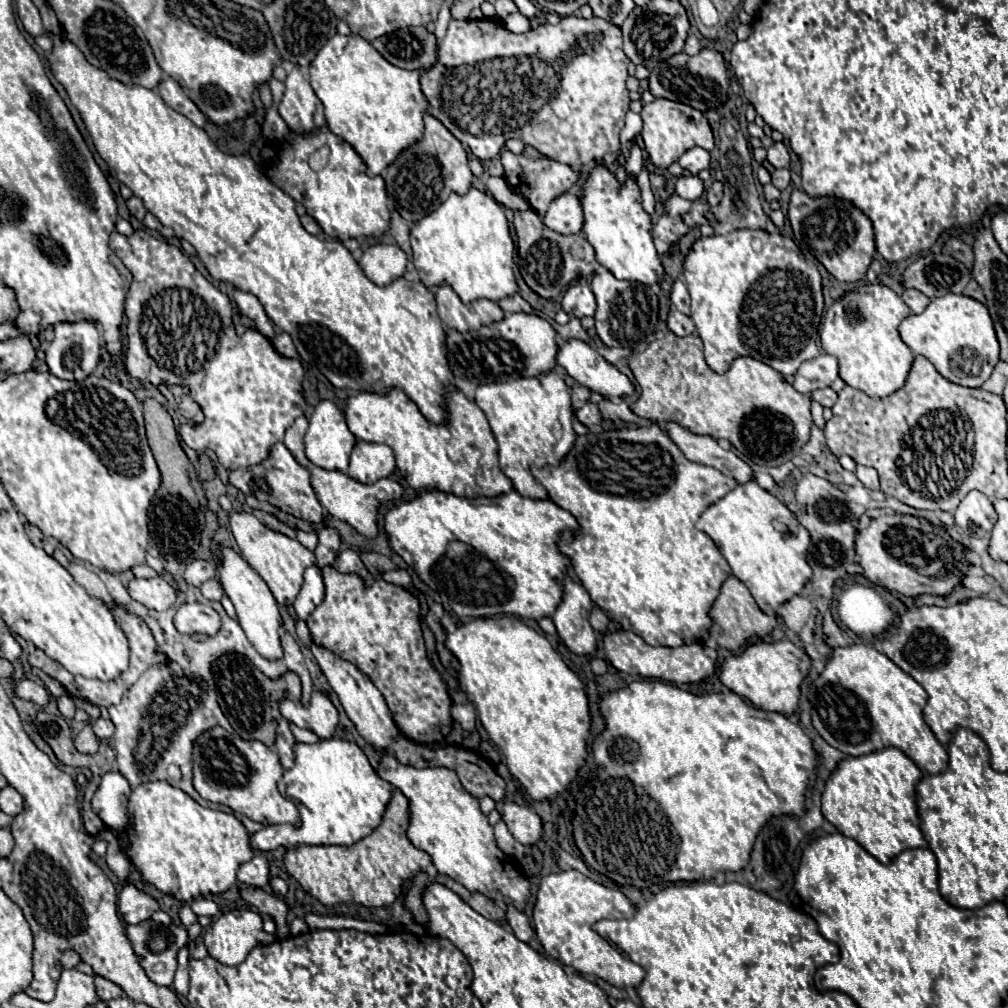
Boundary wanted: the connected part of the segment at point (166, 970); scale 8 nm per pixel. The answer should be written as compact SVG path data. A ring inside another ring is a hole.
M146 920L142 924L128 926L126 936L142 958L142 966L150 980L162 986L172 986L178 966L178 950L188 942L186 928L180 924L164 926L160 922Z

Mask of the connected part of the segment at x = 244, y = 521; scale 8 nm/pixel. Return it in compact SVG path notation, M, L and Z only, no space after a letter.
M220 496L220 506L222 510L228 514L228 522L230 522L230 530L236 538L236 544L244 556L244 560L262 576L262 580L268 584L270 592L274 594L278 604L292 604L296 594L300 592L302 586L302 574L308 566L312 566L316 562L314 552L310 552L308 548L304 548L298 540L292 540L280 532L274 532L270 528L266 528L254 514L250 512L234 512L232 504L226 496Z

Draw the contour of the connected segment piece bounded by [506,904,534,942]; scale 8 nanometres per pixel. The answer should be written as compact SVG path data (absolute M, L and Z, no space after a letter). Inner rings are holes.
M512 904L506 908L506 922L518 940L528 942L532 938L534 932L532 932L532 926L528 924L528 918L520 910L516 910Z

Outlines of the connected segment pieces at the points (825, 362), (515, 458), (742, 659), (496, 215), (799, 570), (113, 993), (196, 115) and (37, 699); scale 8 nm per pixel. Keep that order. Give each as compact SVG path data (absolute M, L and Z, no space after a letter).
M820 354L808 362L804 362L794 380L794 388L802 394L812 394L818 388L830 386L838 378L838 362L834 356Z
M552 370L534 378L518 378L500 384L482 384L476 388L476 404L490 422L498 442L500 468L512 480L514 488L528 498L546 498L544 486L532 476L530 464L560 464L576 440L572 430L570 392L564 380Z
M760 640L748 644L742 654L734 654L722 662L720 682L738 696L750 700L756 708L772 710L780 714L792 714L796 710L800 684L808 674L808 668L810 668L808 654L790 640L780 640L780 642Z
M470 188L466 194L452 192L444 204L414 224L410 230L410 244L414 266L420 270L420 278L428 288L446 282L464 304L476 298L498 302L518 292L512 272L514 242L504 208L482 190Z
M754 480L738 484L724 498L710 504L702 512L696 528L716 542L730 564L732 574L750 590L756 604L766 614L774 614L782 602L800 594L804 582L812 576L806 562L806 550L810 544L808 530L776 496L760 488Z
M94 974L94 986L96 986L96 992L98 992L98 996L102 1000L112 1000L112 998L120 998L122 996L120 986L112 984L110 980L106 980L106 978L98 976L98 974Z
M166 76L160 84L158 84L158 94L162 96L162 100L170 106L170 108L174 108L176 112L180 112L180 114L184 114L186 118L190 118L196 126L204 126L206 124L206 116L198 110L198 106L182 92L182 88L176 84L176 80L172 80L170 76Z
M22 680L16 684L16 694L22 698L22 700L30 700L42 708L48 706L50 702L50 694L48 690L40 684L40 682L34 682L34 680Z

